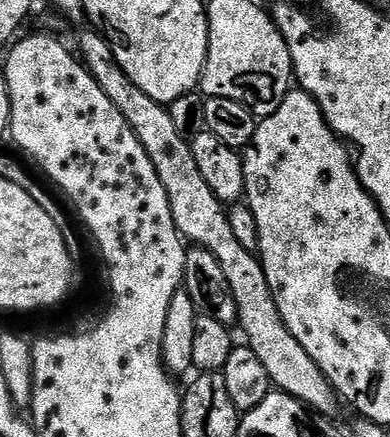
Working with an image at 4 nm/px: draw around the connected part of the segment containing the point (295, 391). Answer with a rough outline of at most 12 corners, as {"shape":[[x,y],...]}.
{"shape":[[87,29],[77,51],[141,141],[173,225],[221,261],[272,388],[320,415],[335,387],[289,333],[258,254],[229,226],[170,110]]}

